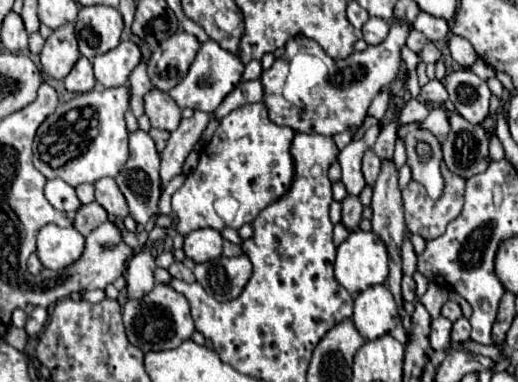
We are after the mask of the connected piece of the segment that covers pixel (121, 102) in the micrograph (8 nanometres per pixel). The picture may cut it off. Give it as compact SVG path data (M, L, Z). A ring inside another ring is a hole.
M127 85L115 89L91 89L61 103L37 129L33 163L47 179L63 179L71 187L115 177L129 157L125 111L129 109Z

